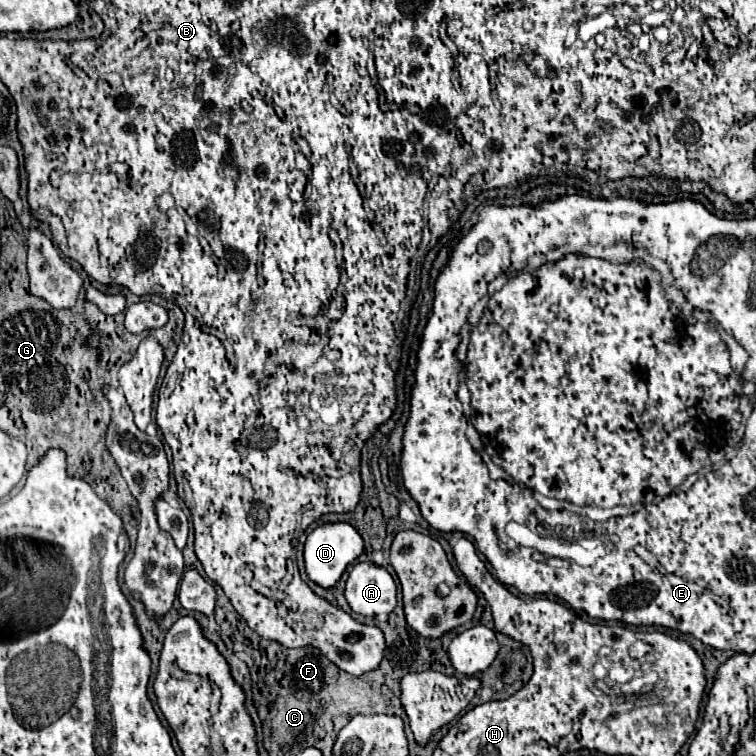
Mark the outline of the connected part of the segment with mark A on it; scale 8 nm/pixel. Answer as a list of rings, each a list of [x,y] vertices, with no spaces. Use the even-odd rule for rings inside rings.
[[[359,562],[351,568],[345,586],[345,598],[355,614],[365,618],[389,614],[397,604],[395,596],[395,582],[385,568],[371,562]]]

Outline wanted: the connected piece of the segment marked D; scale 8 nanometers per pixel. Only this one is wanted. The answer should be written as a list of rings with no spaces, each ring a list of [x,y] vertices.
[[[323,524],[319,528],[315,528],[307,542],[305,542],[305,570],[311,582],[319,584],[321,588],[333,588],[337,584],[337,580],[341,578],[341,574],[345,572],[345,568],[355,562],[359,558],[359,554],[363,552],[363,538],[359,536],[359,532],[345,524]]]

